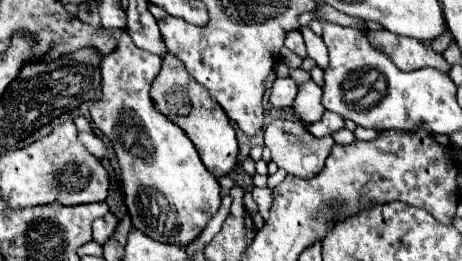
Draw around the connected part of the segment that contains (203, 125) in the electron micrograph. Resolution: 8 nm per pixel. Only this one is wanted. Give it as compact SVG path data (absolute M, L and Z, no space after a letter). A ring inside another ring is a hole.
M165 53L165 57L163 57L161 71L151 85L151 99L155 101L155 107L165 117L175 121L189 135L189 139L195 143L195 147L199 151L199 157L213 177L221 179L235 169L239 145L237 145L235 129L233 129L229 117L225 115L223 107L207 93L207 89L203 85L199 85L197 81L193 81L193 77L187 73L183 61L179 57L175 57L173 53Z

